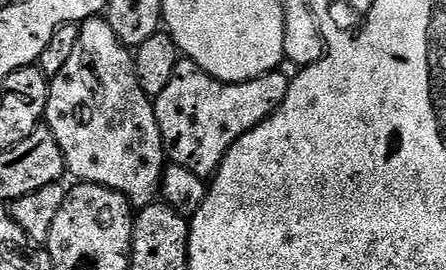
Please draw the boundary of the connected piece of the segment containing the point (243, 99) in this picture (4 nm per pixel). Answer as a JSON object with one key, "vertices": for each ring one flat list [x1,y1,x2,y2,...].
{"vertices":[[180,59,169,86,154,97,157,126,161,130,167,159,185,170,204,178,214,177,225,154,249,130,262,120,267,120,285,102,285,94,291,85,288,73,283,70,266,72,252,80,226,84,213,78,192,60]]}

